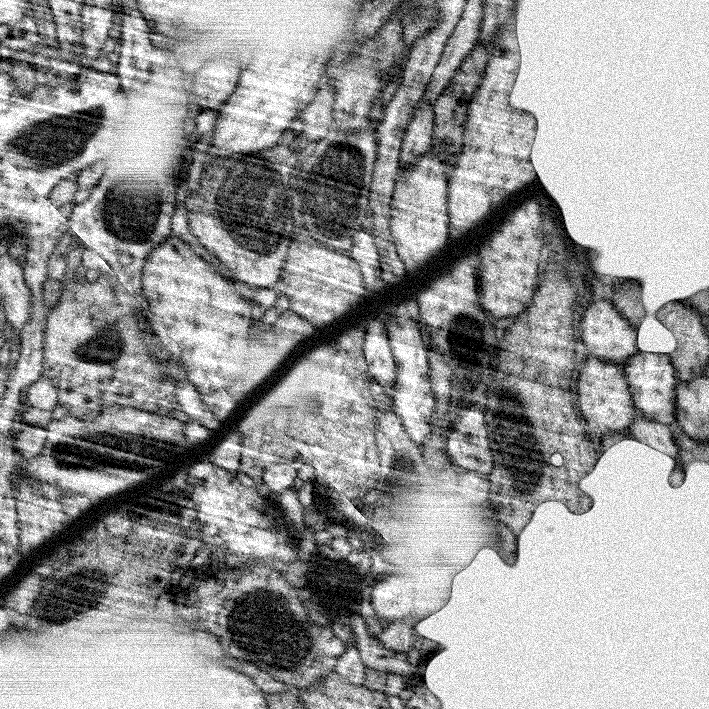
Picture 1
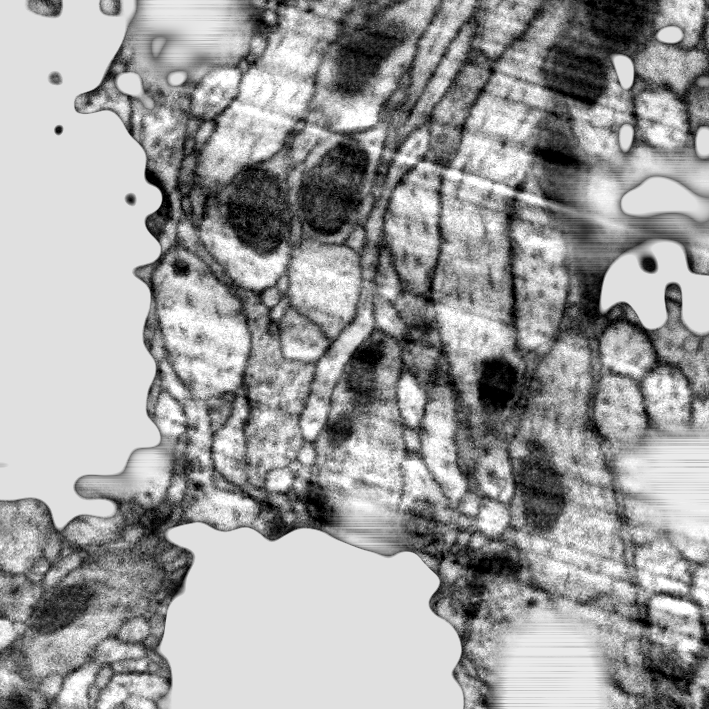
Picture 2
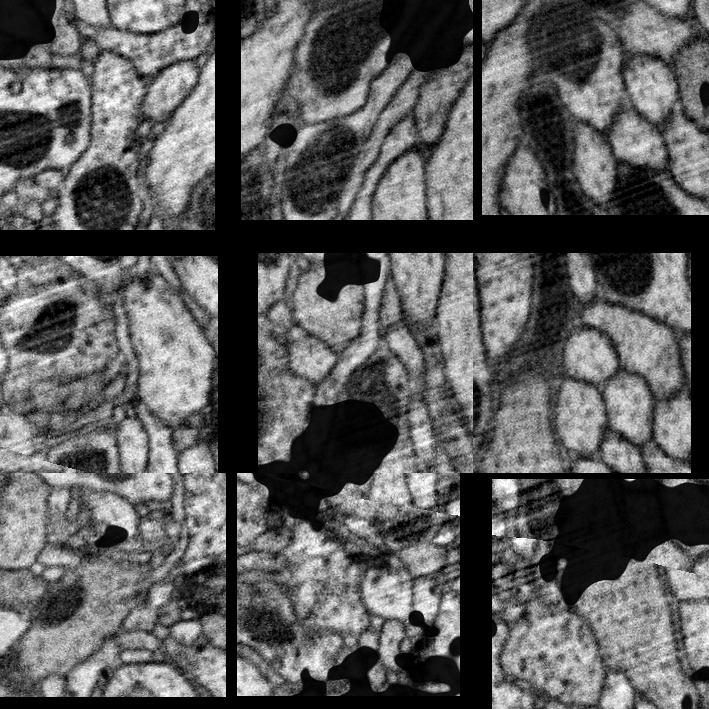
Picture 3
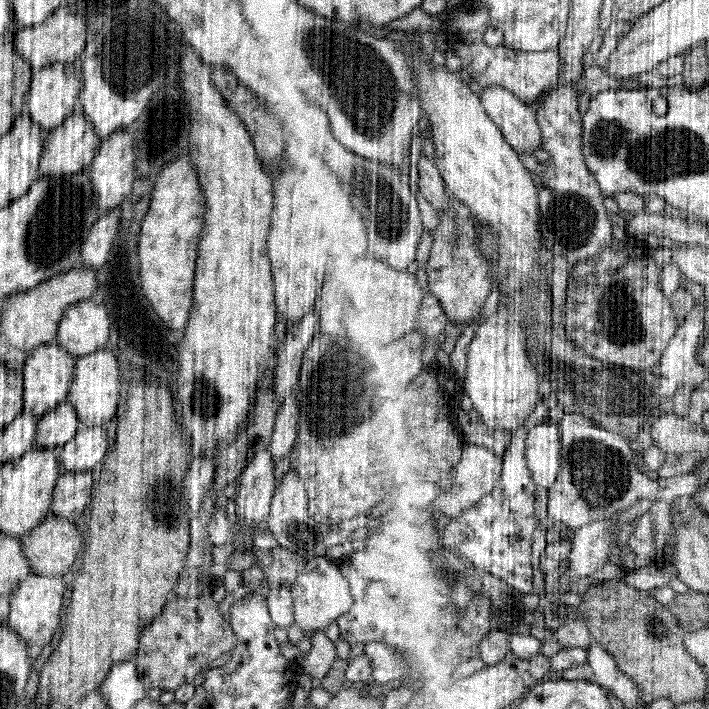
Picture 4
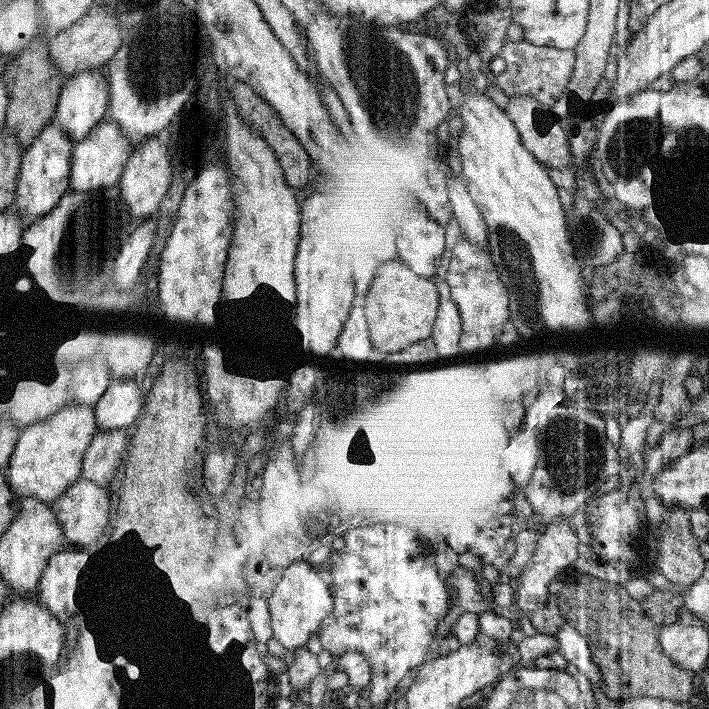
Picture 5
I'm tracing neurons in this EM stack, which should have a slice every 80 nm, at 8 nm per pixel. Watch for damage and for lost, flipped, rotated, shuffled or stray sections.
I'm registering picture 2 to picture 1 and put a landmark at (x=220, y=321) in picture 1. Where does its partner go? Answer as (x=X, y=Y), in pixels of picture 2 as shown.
(x=223, y=319)

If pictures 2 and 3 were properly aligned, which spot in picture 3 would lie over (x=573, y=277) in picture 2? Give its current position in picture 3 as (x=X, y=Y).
(x=538, y=290)

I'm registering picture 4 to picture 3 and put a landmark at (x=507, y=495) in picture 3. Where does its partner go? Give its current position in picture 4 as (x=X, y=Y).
(x=202, y=483)

